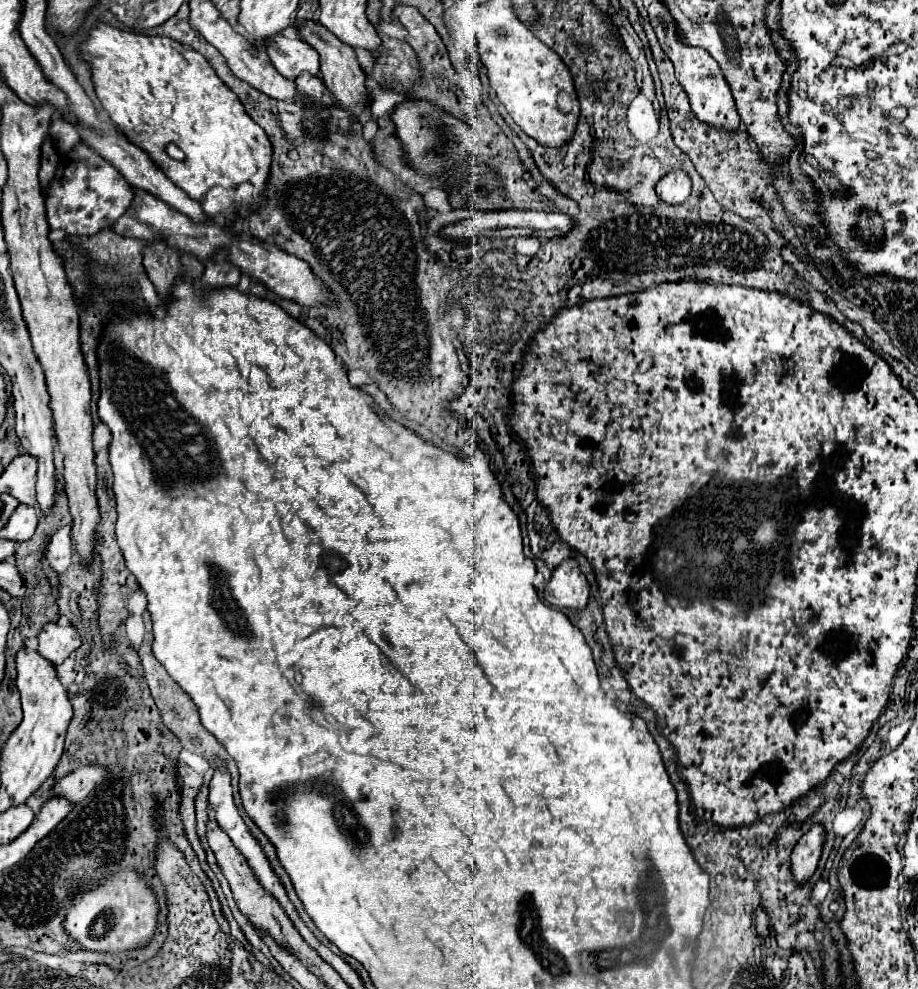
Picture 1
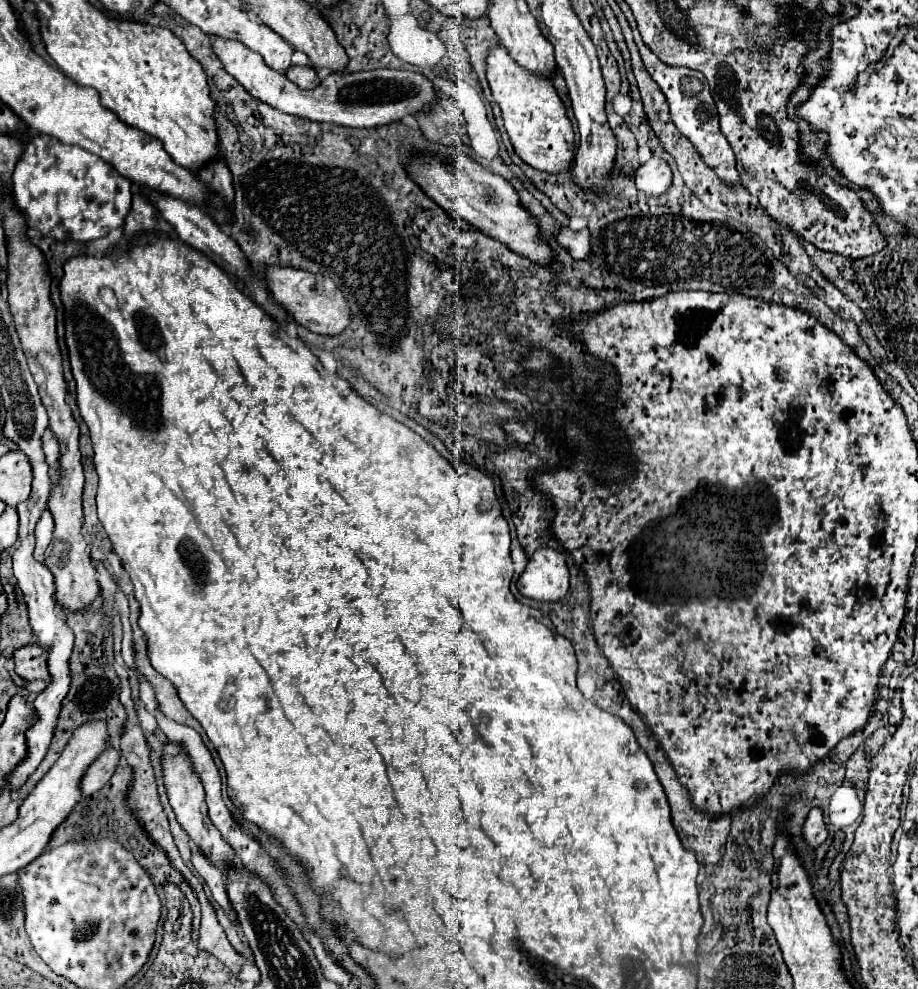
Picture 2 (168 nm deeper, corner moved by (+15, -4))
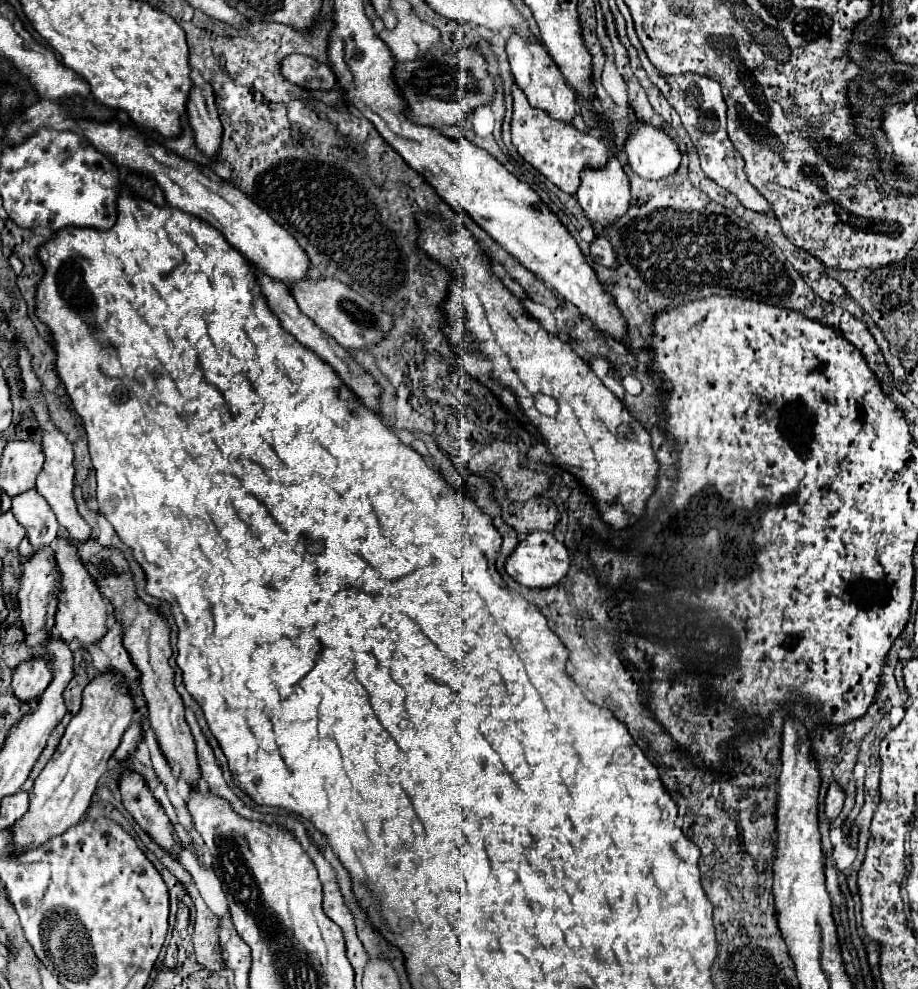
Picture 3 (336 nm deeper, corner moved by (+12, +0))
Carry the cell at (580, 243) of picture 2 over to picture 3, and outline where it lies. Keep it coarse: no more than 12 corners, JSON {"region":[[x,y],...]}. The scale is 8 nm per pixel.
{"region":[[603,235],[593,239],[591,257],[609,269],[617,267],[611,243]]}

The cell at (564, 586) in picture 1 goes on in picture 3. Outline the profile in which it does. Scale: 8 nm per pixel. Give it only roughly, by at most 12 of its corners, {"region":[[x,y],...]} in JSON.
{"region":[[549,531],[525,535],[505,571],[525,587],[551,587],[569,571]]}

